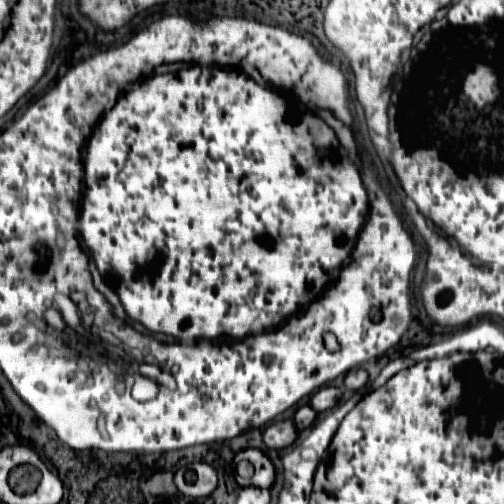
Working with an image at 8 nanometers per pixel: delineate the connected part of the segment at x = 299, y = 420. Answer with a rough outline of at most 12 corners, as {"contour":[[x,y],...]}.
{"contour":[[301,406],[293,422],[297,430],[313,424],[317,412],[311,406]]}

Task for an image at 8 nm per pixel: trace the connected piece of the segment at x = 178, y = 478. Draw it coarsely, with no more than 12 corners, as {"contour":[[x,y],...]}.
{"contour":[[195,462],[195,482],[185,470],[175,474],[175,484],[187,498],[209,496],[217,486],[217,472]]}

